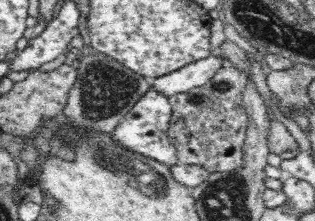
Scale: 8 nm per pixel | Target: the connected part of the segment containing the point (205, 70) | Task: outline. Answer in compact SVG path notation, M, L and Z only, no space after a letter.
M223 51L217 55L210 54L183 66L179 70L154 78L152 81L153 88L166 96L189 92L193 88L206 84L225 65L226 60Z

